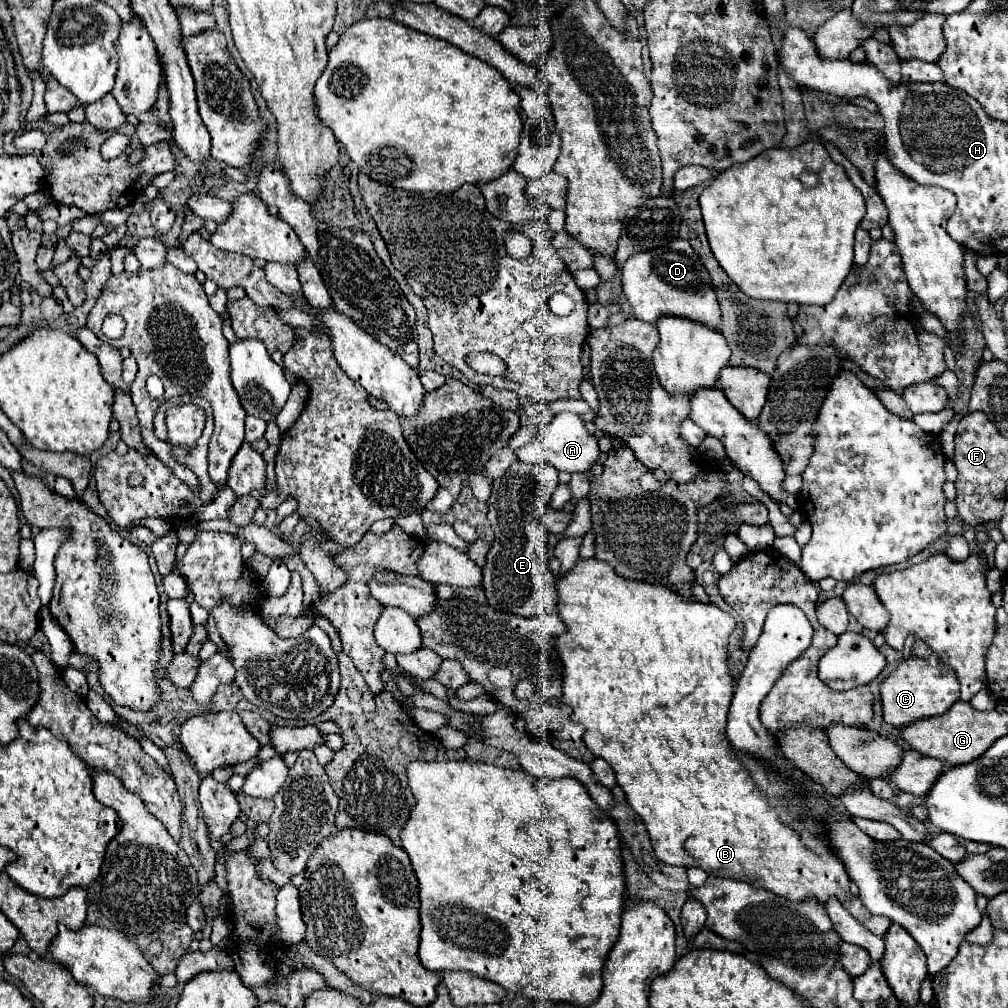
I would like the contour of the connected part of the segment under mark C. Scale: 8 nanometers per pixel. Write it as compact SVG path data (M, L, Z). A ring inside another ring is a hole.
M924 641L914 643L914 651L910 659L904 659L882 683L882 709L884 709L884 721L894 727L906 727L912 721L920 721L926 717L938 717L948 711L952 703L960 697L960 683L950 667L946 667L934 651Z

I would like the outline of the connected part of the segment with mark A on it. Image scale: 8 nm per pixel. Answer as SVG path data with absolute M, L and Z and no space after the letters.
M558 413L548 427L544 427L526 447L520 447L516 451L518 461L522 463L550 463L558 471L568 471L568 473L586 473L592 471L592 465L600 457L598 449L598 439L586 431L584 421L574 415L574 413Z

